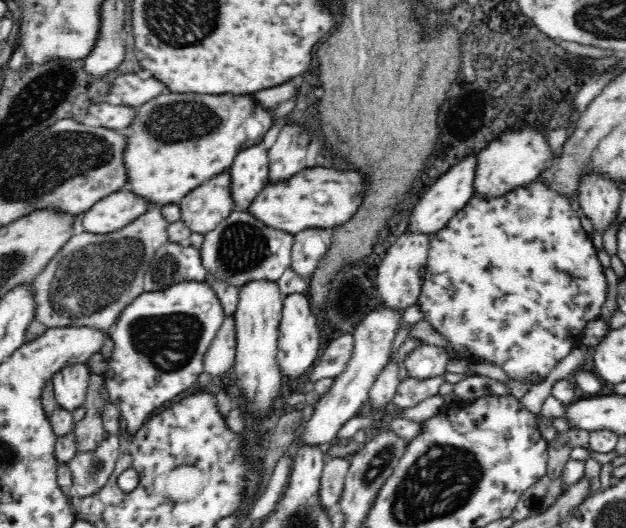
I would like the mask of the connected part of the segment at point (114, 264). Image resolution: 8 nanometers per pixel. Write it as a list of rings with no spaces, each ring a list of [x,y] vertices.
[[[153,205],[144,215],[118,231],[107,234],[93,234],[85,230],[75,232],[29,285],[36,305],[34,318],[47,329],[93,328],[104,334],[109,332],[130,302],[143,295],[146,269],[158,248],[168,242],[167,226],[169,223],[160,207]]]

